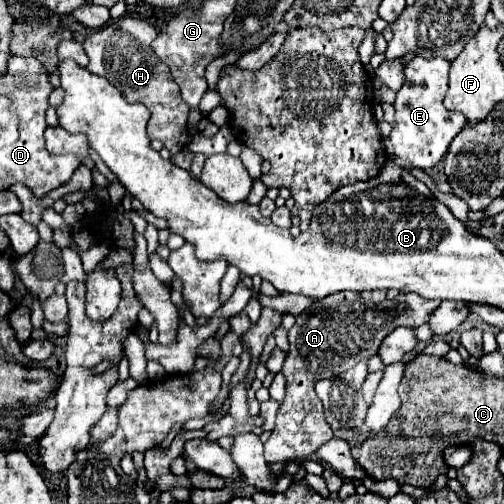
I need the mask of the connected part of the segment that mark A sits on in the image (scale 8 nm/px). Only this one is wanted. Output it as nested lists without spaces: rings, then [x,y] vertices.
[[[341,291],[331,297],[319,299],[301,315],[289,329],[291,351],[285,359],[283,373],[287,377],[287,393],[279,407],[275,429],[265,443],[267,463],[287,463],[291,459],[311,457],[323,443],[333,437],[329,423],[323,415],[323,405],[315,393],[315,383],[323,377],[343,373],[361,359],[369,359],[379,351],[381,341],[395,331],[395,327],[419,327],[429,321],[441,301],[429,301],[415,293],[399,293],[393,301],[381,303],[361,301],[359,293]]]

